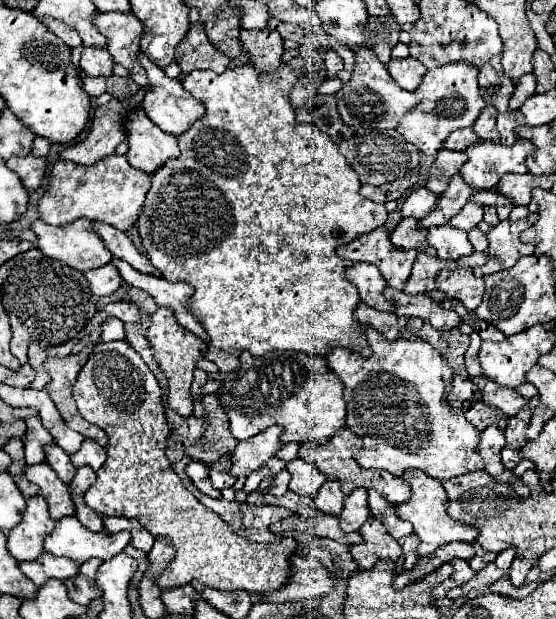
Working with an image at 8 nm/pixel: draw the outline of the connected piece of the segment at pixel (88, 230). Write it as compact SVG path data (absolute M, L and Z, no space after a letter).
M38 219L36 223L32 223L32 231L38 235L36 247L40 247L40 251L44 251L44 255L48 255L50 259L64 261L70 267L76 267L78 271L98 269L98 267L112 261L112 253L106 249L104 241L94 231L92 221L88 221L88 219L78 219L76 223L70 223L68 227L52 227L52 225Z

